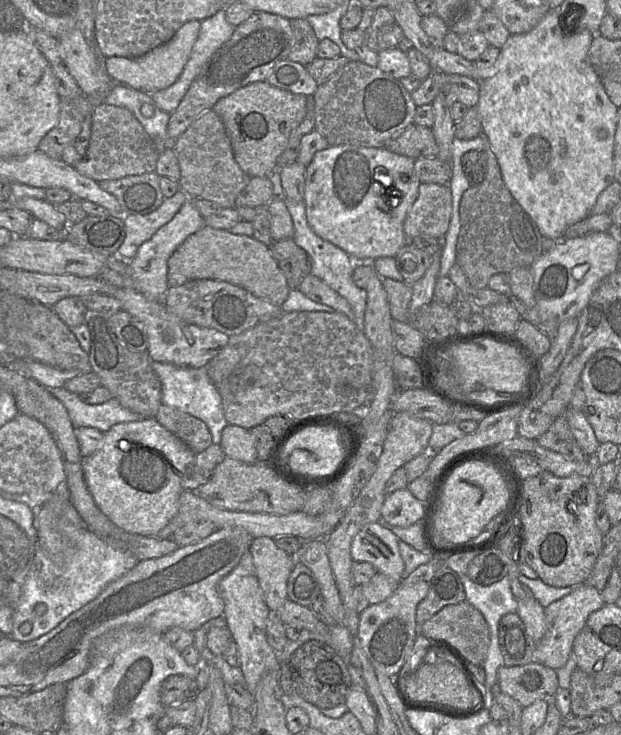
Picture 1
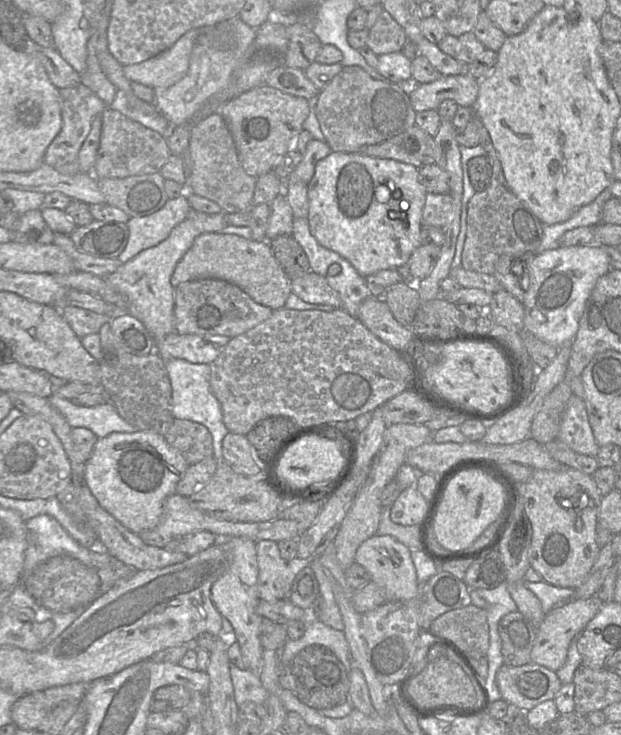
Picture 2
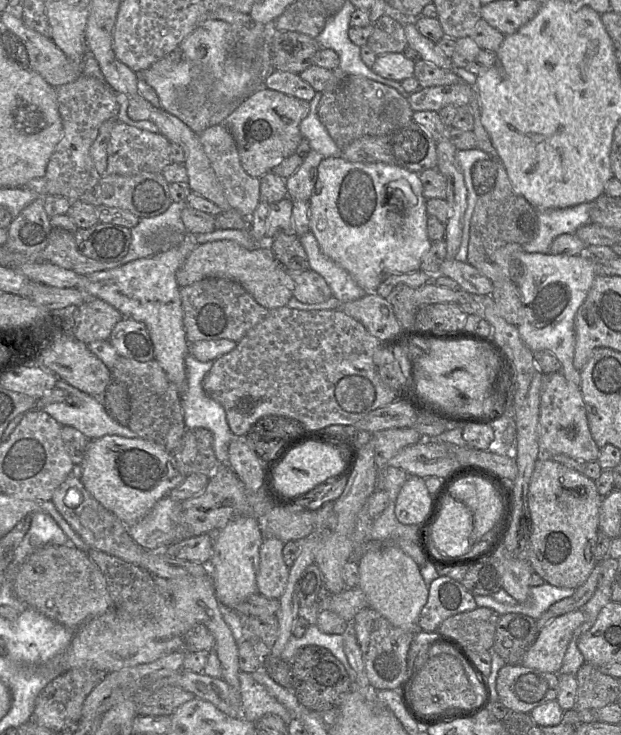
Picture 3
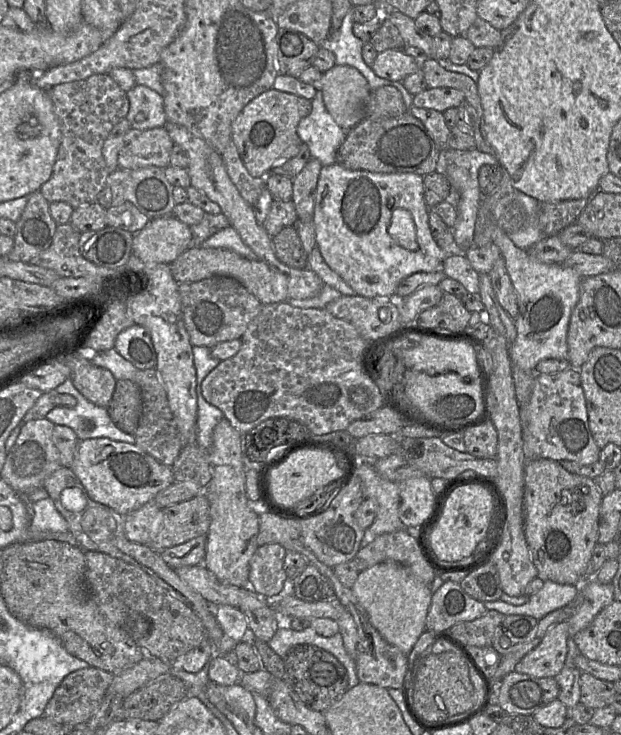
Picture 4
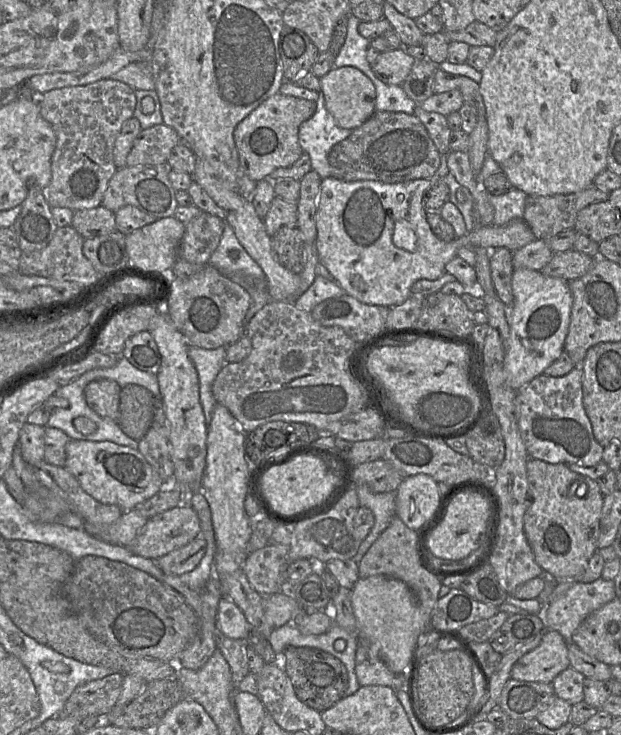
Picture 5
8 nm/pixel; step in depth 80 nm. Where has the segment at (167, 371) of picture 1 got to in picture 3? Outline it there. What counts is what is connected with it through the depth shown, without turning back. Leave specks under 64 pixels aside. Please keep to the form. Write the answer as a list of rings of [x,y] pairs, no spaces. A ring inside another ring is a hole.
[[[190,353],[186,356],[187,390],[181,395],[181,406],[186,428],[201,427],[210,430],[214,438],[214,453],[217,461],[219,463],[227,463],[228,447],[235,436],[229,428],[223,406],[209,397],[202,387],[202,380],[211,370],[213,363],[214,361],[201,362]]]

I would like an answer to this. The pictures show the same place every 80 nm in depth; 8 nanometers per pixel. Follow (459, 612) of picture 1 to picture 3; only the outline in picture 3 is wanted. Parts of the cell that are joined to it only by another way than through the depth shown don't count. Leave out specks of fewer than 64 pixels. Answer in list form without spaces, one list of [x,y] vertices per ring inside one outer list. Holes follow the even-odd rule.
[[[485,607],[458,613],[444,620],[438,632],[457,639],[468,651],[488,651],[494,645],[500,615]]]

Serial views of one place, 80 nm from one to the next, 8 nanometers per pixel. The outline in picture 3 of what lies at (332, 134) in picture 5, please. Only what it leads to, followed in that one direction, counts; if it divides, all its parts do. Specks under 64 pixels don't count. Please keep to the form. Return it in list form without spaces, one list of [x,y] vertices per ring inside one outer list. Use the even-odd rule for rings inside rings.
[[[316,91],[315,96],[309,101],[310,112],[300,123],[300,133],[309,141],[311,149],[321,153],[324,158],[341,156],[339,147],[318,116],[321,97],[322,92]]]

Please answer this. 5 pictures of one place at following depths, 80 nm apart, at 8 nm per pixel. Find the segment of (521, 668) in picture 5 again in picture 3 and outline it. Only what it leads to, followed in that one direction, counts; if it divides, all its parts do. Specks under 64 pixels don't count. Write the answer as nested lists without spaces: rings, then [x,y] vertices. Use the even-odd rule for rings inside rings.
[[[582,609],[553,619],[540,630],[521,664],[541,672],[558,674],[573,633],[584,621]]]

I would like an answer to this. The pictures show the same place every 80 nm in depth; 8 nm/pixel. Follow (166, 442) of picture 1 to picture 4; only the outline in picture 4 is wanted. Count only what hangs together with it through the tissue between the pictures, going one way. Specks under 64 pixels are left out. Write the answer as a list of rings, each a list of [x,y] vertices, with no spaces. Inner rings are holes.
[[[109,438],[79,441],[70,468],[92,500],[113,509],[122,516],[154,501],[160,491],[175,482],[172,467],[159,463],[136,444]]]

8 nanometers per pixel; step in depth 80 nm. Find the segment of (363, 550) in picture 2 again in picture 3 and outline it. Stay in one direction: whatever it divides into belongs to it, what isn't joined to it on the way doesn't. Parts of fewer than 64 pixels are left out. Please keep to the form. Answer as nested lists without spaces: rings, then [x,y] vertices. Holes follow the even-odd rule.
[[[396,545],[382,549],[370,549],[356,559],[359,565],[358,587],[364,592],[369,607],[379,612],[394,626],[402,629],[418,629],[420,613],[425,606],[429,590],[420,566]]]

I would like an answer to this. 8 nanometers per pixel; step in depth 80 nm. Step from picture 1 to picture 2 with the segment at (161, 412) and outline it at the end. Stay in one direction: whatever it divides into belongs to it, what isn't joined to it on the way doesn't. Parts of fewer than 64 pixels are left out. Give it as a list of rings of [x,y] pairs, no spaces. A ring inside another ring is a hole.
[[[175,418],[165,438],[182,453],[189,465],[214,454],[212,435],[206,426],[198,422]]]

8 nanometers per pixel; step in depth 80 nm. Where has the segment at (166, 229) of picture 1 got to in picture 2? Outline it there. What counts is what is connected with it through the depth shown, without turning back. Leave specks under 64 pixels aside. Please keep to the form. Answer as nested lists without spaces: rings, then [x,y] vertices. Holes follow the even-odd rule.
[[[186,218],[173,228],[170,235],[158,245],[141,251],[115,272],[104,277],[106,283],[126,298],[127,313],[143,323],[154,341],[176,331],[175,288],[171,284],[172,274],[194,240],[203,231]]]

